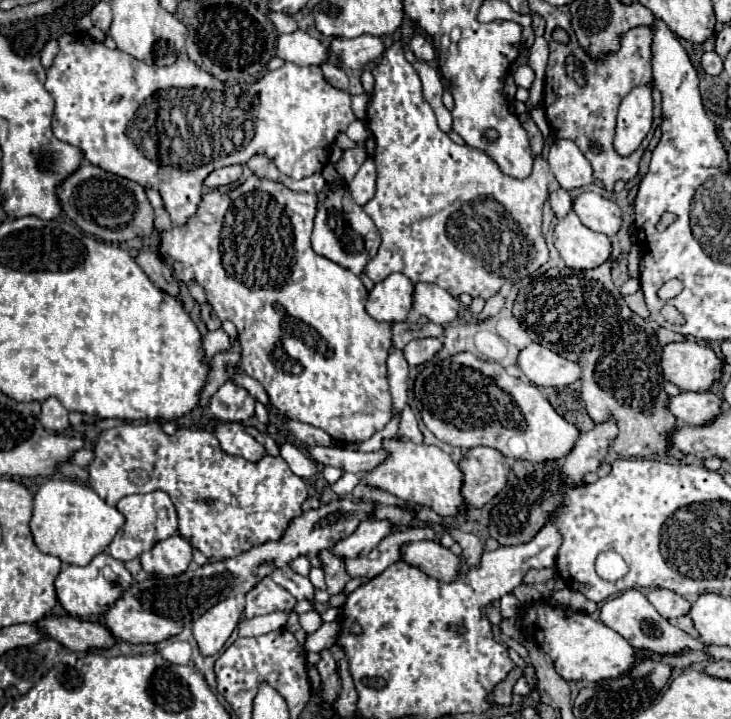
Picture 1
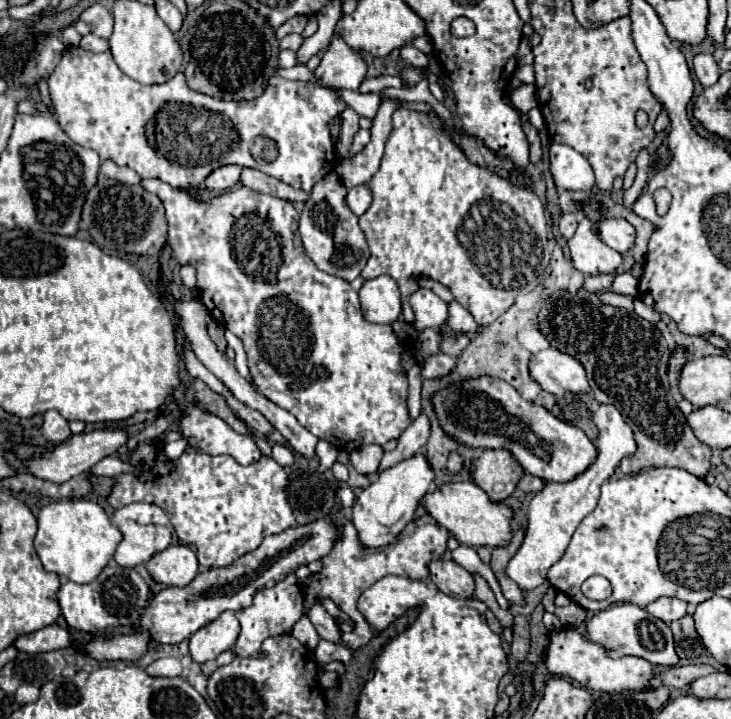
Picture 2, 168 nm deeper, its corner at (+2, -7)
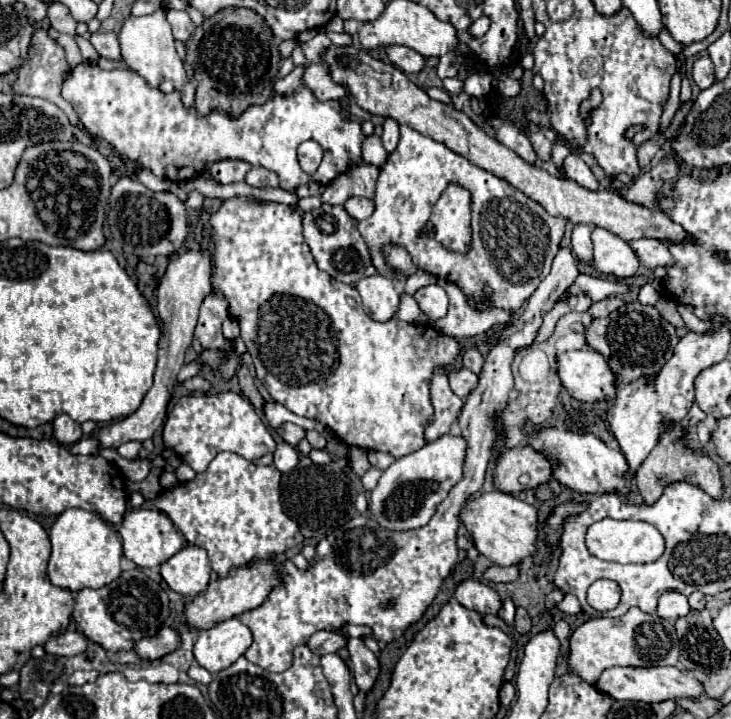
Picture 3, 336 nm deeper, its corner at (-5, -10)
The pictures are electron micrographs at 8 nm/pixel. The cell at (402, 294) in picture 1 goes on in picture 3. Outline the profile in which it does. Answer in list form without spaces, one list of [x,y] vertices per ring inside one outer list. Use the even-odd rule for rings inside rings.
[[[375,274],[375,276],[369,276],[369,278],[361,278],[355,286],[361,294],[365,312],[373,320],[387,322],[397,314],[401,296],[397,294],[395,284],[393,284],[391,278]]]

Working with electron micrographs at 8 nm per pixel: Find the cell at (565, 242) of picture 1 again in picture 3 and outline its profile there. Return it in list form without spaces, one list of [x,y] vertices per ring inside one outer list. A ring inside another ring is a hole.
[[[595,228],[591,232],[591,240],[595,270],[615,278],[629,278],[637,272],[639,260],[625,240],[621,240],[613,232],[607,232],[605,228]]]

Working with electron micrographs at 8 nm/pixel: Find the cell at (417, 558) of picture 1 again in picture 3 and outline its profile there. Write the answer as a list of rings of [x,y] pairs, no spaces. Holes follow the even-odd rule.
[[[467,578],[455,588],[455,598],[469,610],[477,610],[479,614],[497,614],[501,608],[499,594],[487,584]]]

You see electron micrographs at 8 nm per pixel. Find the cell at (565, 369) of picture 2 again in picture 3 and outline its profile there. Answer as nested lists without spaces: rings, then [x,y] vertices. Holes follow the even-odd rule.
[[[581,350],[581,352],[565,352],[557,356],[557,374],[561,378],[563,388],[581,402],[599,402],[599,400],[613,400],[617,388],[613,386],[613,374],[605,362],[605,358],[595,350]]]

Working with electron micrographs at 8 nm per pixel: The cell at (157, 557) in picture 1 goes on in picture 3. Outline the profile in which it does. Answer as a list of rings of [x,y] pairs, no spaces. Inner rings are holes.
[[[185,546],[161,564],[161,576],[173,592],[197,596],[207,588],[211,576],[207,552],[199,546]]]

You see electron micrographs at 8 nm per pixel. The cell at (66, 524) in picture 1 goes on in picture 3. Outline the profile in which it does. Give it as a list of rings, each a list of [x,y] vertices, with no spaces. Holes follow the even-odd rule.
[[[69,508],[57,516],[49,536],[53,552],[47,574],[53,586],[79,592],[83,588],[101,588],[121,574],[121,538],[99,514]]]

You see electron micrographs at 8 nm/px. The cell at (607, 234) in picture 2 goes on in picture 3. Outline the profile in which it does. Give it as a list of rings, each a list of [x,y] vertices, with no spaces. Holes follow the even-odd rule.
[[[643,238],[643,240],[631,240],[629,246],[633,248],[633,252],[639,256],[641,264],[645,264],[647,268],[657,268],[657,266],[667,266],[673,264],[673,258],[669,254],[669,250],[659,242],[659,240],[651,240],[651,238]]]

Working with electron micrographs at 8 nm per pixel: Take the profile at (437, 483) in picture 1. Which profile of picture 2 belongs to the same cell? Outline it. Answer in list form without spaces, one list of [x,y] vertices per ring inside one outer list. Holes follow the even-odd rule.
[[[448,483],[440,489],[426,493],[422,505],[426,511],[444,525],[460,543],[470,547],[504,547],[512,539],[514,511],[506,503],[490,501],[490,497],[474,483]]]

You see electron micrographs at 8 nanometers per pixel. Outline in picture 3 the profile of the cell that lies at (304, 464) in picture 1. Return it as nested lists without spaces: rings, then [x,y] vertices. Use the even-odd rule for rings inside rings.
[[[279,442],[275,450],[275,466],[279,472],[291,472],[299,462],[299,454],[295,448],[291,448],[287,442]]]

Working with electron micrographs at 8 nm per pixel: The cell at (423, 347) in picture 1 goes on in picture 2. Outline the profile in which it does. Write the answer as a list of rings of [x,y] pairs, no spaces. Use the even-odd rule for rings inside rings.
[[[438,353],[436,357],[428,357],[428,361],[422,363],[422,377],[424,379],[442,379],[450,375],[456,369],[456,359],[448,357],[444,353]]]

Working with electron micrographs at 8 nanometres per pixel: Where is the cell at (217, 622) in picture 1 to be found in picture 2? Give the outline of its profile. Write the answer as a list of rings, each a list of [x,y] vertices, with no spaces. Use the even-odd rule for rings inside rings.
[[[224,611],[216,621],[198,629],[190,637],[190,655],[196,663],[214,661],[220,653],[234,647],[240,635],[240,623],[232,611]]]

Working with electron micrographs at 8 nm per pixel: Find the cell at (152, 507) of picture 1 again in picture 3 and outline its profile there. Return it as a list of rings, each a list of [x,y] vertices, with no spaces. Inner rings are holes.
[[[137,508],[129,510],[119,526],[119,534],[123,540],[123,556],[135,562],[139,568],[153,568],[161,562],[169,560],[183,548],[183,536],[171,522],[171,518],[155,508]]]

